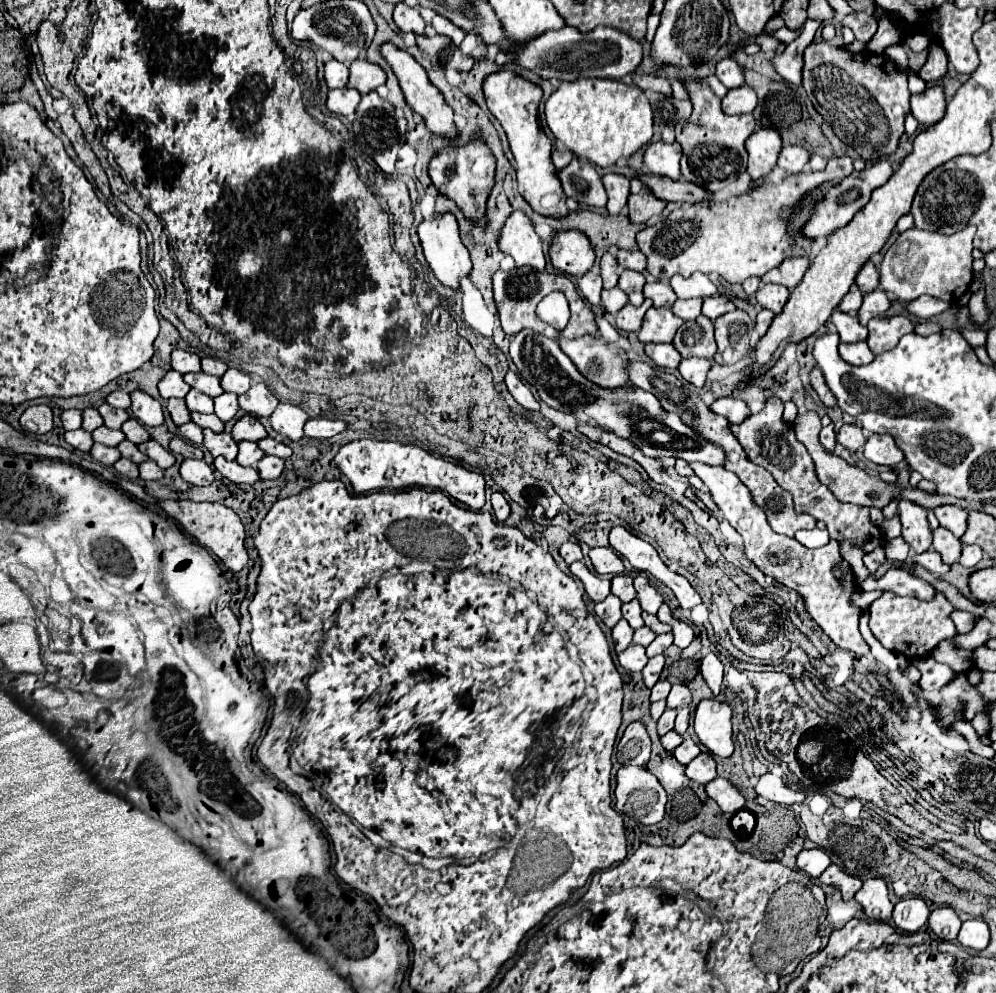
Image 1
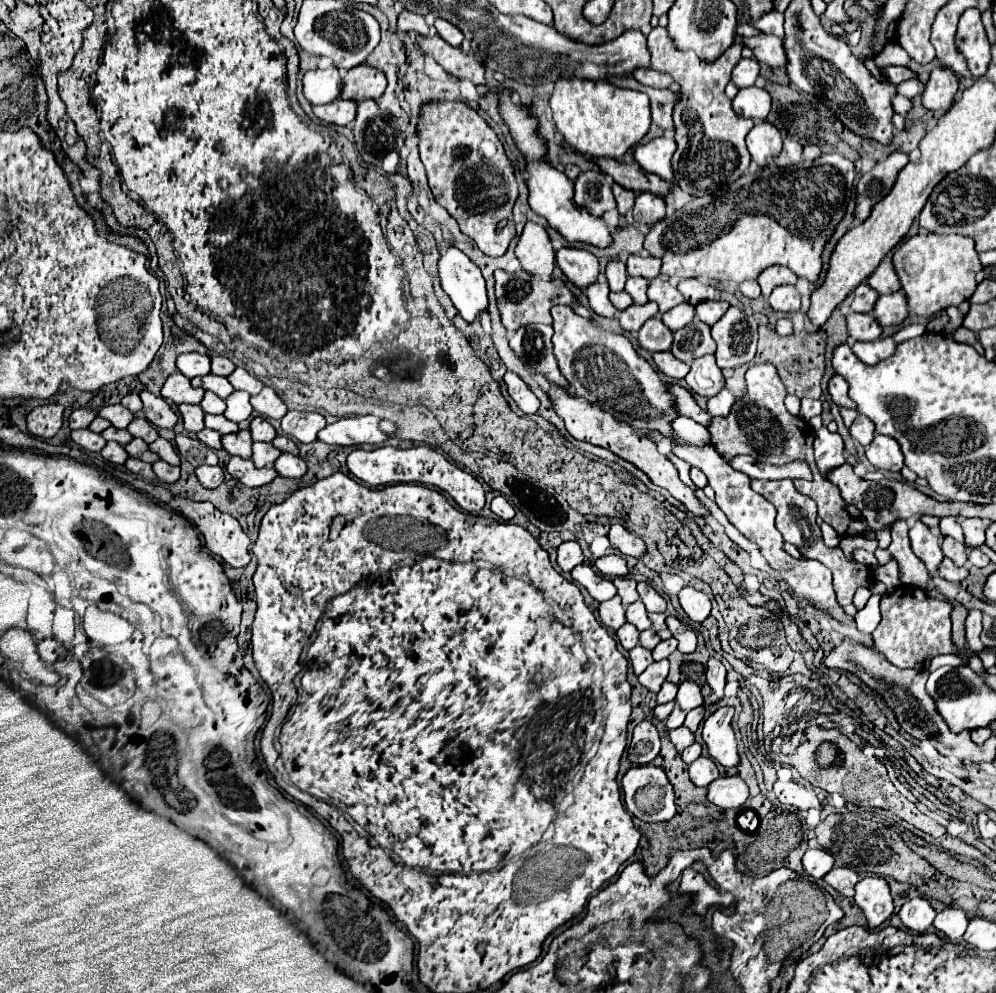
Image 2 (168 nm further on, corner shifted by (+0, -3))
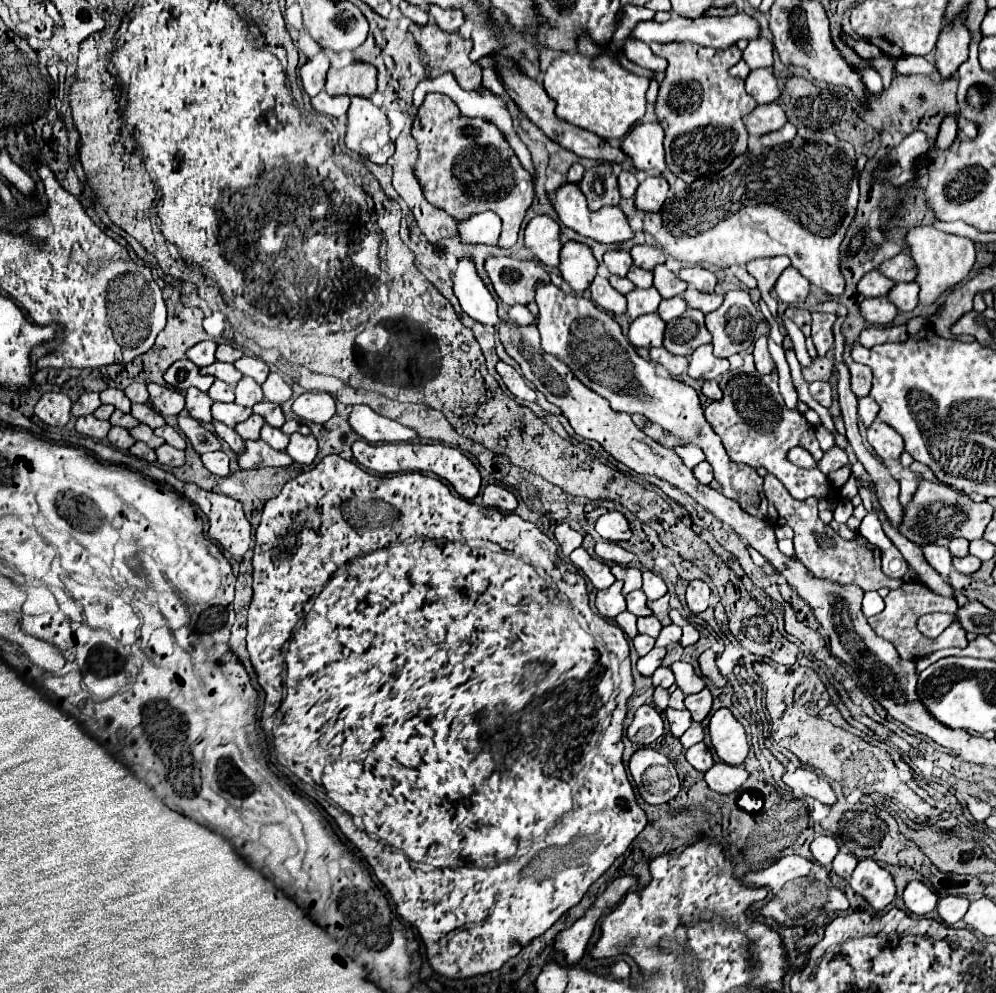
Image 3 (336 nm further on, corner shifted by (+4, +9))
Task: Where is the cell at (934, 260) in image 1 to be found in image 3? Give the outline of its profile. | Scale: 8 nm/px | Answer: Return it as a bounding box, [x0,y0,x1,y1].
[908,226,974,304]

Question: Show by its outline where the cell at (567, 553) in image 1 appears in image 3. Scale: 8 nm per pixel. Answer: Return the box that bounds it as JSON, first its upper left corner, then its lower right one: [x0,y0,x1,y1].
[554,522,582,556]

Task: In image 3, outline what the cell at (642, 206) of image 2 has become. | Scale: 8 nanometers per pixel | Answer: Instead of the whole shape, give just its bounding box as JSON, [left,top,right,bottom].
[636,176,668,212]

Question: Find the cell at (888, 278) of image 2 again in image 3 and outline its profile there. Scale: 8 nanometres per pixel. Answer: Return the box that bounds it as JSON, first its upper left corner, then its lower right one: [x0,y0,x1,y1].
[878,252,916,282]

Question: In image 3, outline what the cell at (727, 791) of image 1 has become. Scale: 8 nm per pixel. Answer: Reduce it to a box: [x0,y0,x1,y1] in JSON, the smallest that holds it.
[706,762,748,794]

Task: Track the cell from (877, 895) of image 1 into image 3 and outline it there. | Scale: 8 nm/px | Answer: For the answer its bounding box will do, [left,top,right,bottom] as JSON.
[850,860,896,910]

